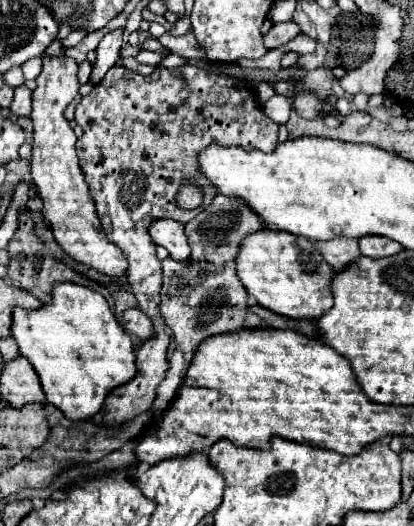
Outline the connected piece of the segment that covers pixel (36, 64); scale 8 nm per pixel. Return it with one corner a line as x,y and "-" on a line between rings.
35,57
35,59
29,59
27,63
21,65
23,73
25,73
25,79
27,81
33,81
37,75
39,75
39,69
41,69
41,57

